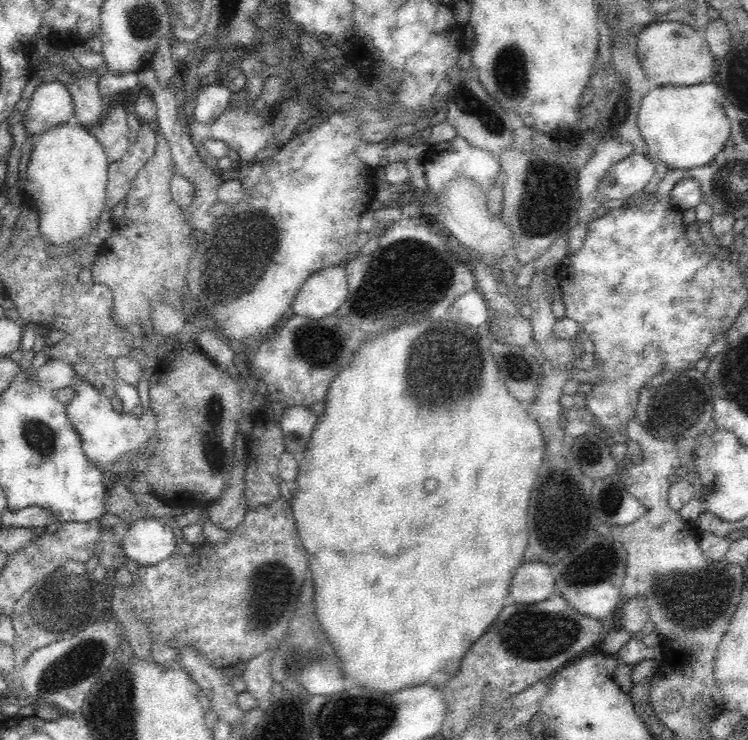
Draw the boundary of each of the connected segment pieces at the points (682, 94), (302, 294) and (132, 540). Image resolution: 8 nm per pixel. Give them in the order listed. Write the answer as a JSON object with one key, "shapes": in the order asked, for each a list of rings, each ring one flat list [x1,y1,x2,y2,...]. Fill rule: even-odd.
{"shapes":[[[694,84,686,88,656,88,650,90,642,98,638,112,637,126,648,148,648,155,655,161,662,161,668,169,690,170,699,168,713,162,720,152,726,147,726,142,731,135,731,121,727,118,724,111,724,96,718,94,716,84]],[[331,266,326,270,313,272,296,294,291,314,324,318,334,314,348,296,348,275,344,266]],[[155,517,135,520,122,540,126,557,140,566,161,563,173,554,176,545,172,527]]]}

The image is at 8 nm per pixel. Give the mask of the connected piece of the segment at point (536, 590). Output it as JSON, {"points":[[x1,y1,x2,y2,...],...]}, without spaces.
{"points":[[538,562,524,563,516,572,509,587,512,602,526,606,550,598,555,588,551,568]]}

